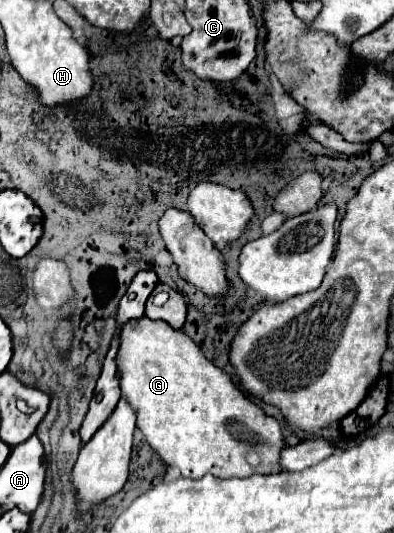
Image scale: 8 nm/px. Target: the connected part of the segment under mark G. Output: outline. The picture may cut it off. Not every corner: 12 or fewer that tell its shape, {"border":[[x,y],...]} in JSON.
{"border":[[143,317],[121,393],[183,477],[283,471],[285,427]]}

